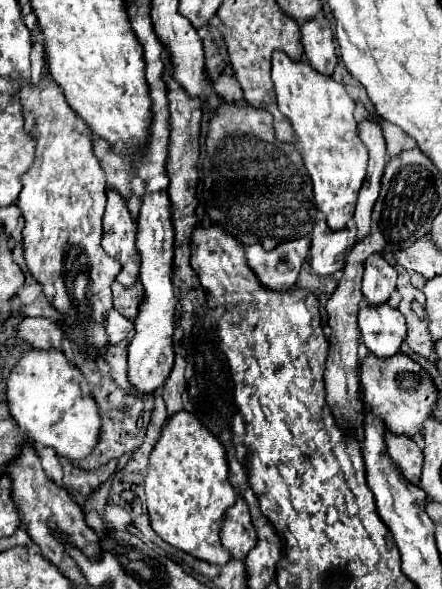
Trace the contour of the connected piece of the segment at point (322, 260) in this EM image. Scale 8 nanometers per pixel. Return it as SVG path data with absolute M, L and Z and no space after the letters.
M317 222L311 234L309 264L315 274L335 274L345 266L345 256L349 250L347 228L331 230L327 222Z

